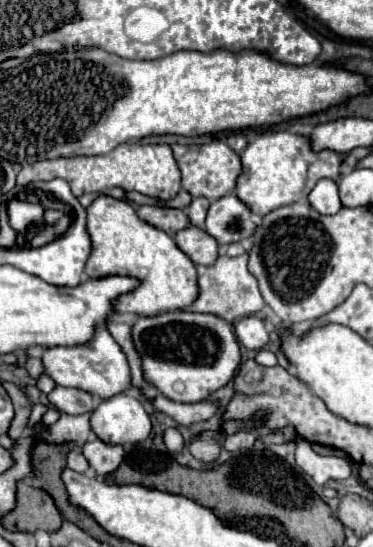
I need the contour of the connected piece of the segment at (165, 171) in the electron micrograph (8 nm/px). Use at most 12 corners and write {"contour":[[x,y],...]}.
{"contour":[[169,145],[25,165],[16,184],[65,179],[75,195],[113,187],[171,199],[181,171]]}

